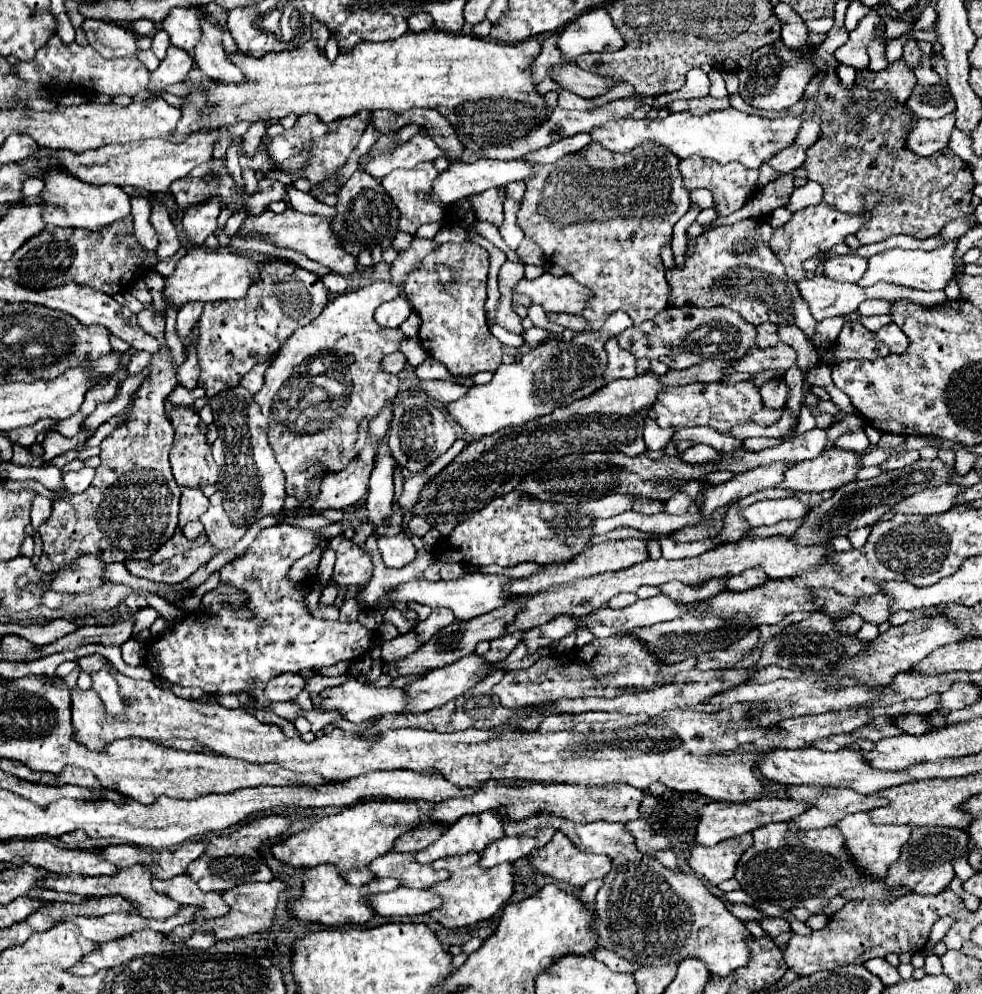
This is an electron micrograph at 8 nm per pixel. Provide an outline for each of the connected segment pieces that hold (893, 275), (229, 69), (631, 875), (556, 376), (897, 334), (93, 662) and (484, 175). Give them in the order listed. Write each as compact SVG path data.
M954 241L942 245L934 251L922 251L922 249L916 249L916 251L904 251L904 249L882 251L882 253L868 259L866 275L858 281L858 285L868 287L868 285L874 285L878 281L886 281L886 283L896 283L902 287L912 287L912 289L922 289L922 291L944 289L956 271L954 251L956 251Z
M206 23L206 31L202 33L202 43L198 51L194 51L194 61L198 69L212 81L220 83L242 83L246 77L242 71L228 59L228 53L222 47L222 29Z
M534 813L530 817L524 817L524 819L512 821L512 823L506 817L504 825L506 825L508 835L518 835L518 833L534 835L536 827L550 825L558 831L564 831L566 837L572 839L578 849L588 851L588 853L606 853L612 857L612 869L604 877L604 885L600 887L600 891L596 895L596 903L594 903L598 909L598 923L596 923L598 937L600 937L600 943L604 949L610 949L610 951L614 951L626 959L638 961L640 965L666 963L666 957L676 959L676 961L682 961L682 957L698 957L706 963L710 973L716 973L720 977L728 977L738 967L744 967L748 963L748 959L750 959L750 933L746 931L742 921L736 919L724 907L724 903L704 887L700 877L686 875L686 873L674 873L674 871L666 869L660 861L656 861L654 857L642 855L636 849L634 839L626 831L624 823L610 823L610 821L576 823L576 821L564 819L564 817L554 815L554 813Z
M616 311L608 317L602 331L576 333L572 341L550 339L532 349L518 363L502 363L490 383L470 387L470 391L464 397L448 403L446 409L450 411L454 421L466 429L466 433L478 439L504 427L520 425L528 419L548 415L556 407L566 407L572 401L584 399L606 385L606 335L618 335L628 327L632 327L632 319L624 311Z
M894 323L878 329L878 331L876 331L876 337L878 337L882 343L886 343L886 347L890 349L890 353L894 353L894 355L904 353L906 347L908 347L908 337L906 337L904 331L900 331Z
M88 655L88 657L82 657L82 659L78 659L78 663L80 663L80 667L84 669L84 671L98 671L98 667L102 667L102 665L106 665L108 663L108 659L104 659L102 655Z
M478 159L474 163L460 163L460 165L450 165L436 181L432 187L430 199L438 199L440 203L456 203L458 199L464 199L472 193L480 193L492 187L504 187L510 181L528 181L534 175L534 163L526 159L516 159L516 161L494 161L494 159Z

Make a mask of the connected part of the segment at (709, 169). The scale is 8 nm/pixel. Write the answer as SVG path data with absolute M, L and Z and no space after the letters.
M690 157L690 159L680 161L678 169L680 169L680 175L682 175L684 187L688 191L708 189L712 193L716 213L734 213L734 211L738 211L740 207L744 207L748 197L758 191L758 171L748 169L748 167L744 167L744 165L736 163L736 161L732 161L728 165L718 165L718 163L708 161L708 159L704 161L704 159L692 159Z

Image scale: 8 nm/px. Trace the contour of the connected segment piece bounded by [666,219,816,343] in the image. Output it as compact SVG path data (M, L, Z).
M744 219L734 225L722 225L708 229L696 239L696 251L686 257L682 269L666 271L672 287L670 305L696 305L710 307L722 303L742 315L748 323L776 323L796 325L804 331L812 343L816 333L816 321L810 313L808 303L802 299L798 285L786 275L782 261L766 247L756 233L756 219Z

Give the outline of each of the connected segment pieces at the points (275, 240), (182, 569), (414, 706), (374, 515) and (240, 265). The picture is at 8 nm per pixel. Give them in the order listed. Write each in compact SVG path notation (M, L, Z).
M286 209L284 213L276 215L272 211L262 211L260 215L248 215L246 221L242 223L242 227L238 229L238 233L234 237L226 235L226 229L222 227L216 233L216 239L220 243L220 249L230 249L230 243L240 237L240 239L260 239L266 241L274 247L288 247L294 249L302 255L306 255L312 261L318 261L320 265L326 265L330 271L340 273L340 275L348 275L354 271L356 267L356 257L350 257L342 251L342 247L338 247L334 233L330 231L330 219L328 217L320 217L320 215L304 215L298 213L294 209Z
M206 543L202 547L174 555L174 559L168 559L162 563L130 561L130 563L126 563L126 567L136 577L144 577L150 581L160 581L160 583L182 583L184 579L188 579L196 569L206 565L218 553L220 553L220 549L216 549L212 543Z
M472 653L458 659L458 663L450 667L428 671L420 681L406 685L410 687L412 697L410 713L430 711L446 705L448 701L454 701L472 689L478 681L482 681L488 675L488 667L490 663L484 657Z
M376 437L374 447L376 447L376 465L370 475L370 493L366 499L366 507L368 507L368 519L374 525L382 525L382 521L392 513L392 495L394 495L392 475L396 469L396 459L392 457L384 437Z
M206 245L188 247L188 255L182 257L176 265L176 271L166 279L164 299L172 301L176 307L182 307L188 301L222 301L222 299L242 299L248 289L260 277L260 263L250 255L232 253L232 251L214 251Z

